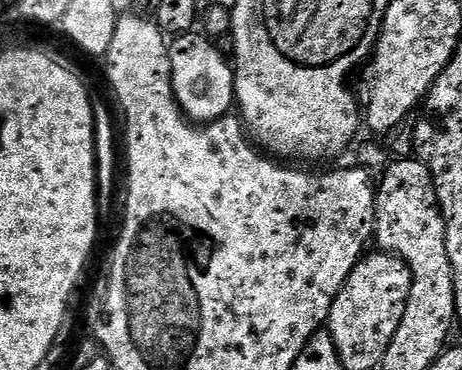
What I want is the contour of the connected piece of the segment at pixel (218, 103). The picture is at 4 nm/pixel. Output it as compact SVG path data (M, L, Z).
M181 34L172 41L173 93L182 112L190 121L204 126L234 111L237 98L237 76L229 60L216 48L208 35Z

